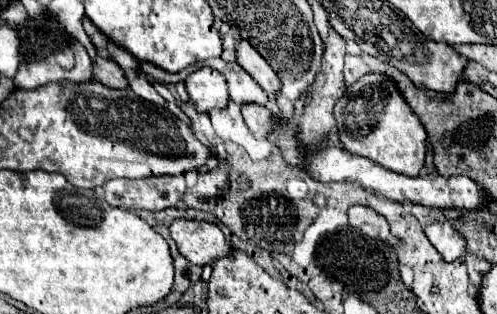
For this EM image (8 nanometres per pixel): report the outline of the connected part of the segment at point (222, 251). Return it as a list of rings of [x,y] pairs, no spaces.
[[[175,220],[171,224],[171,236],[177,242],[179,252],[197,266],[213,264],[223,256],[231,256],[233,250],[219,226],[209,222]]]

